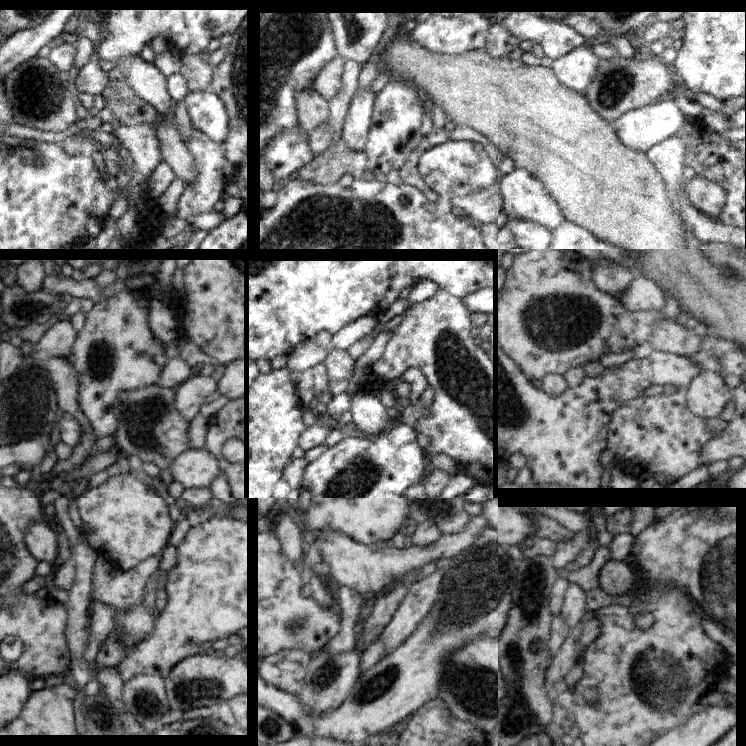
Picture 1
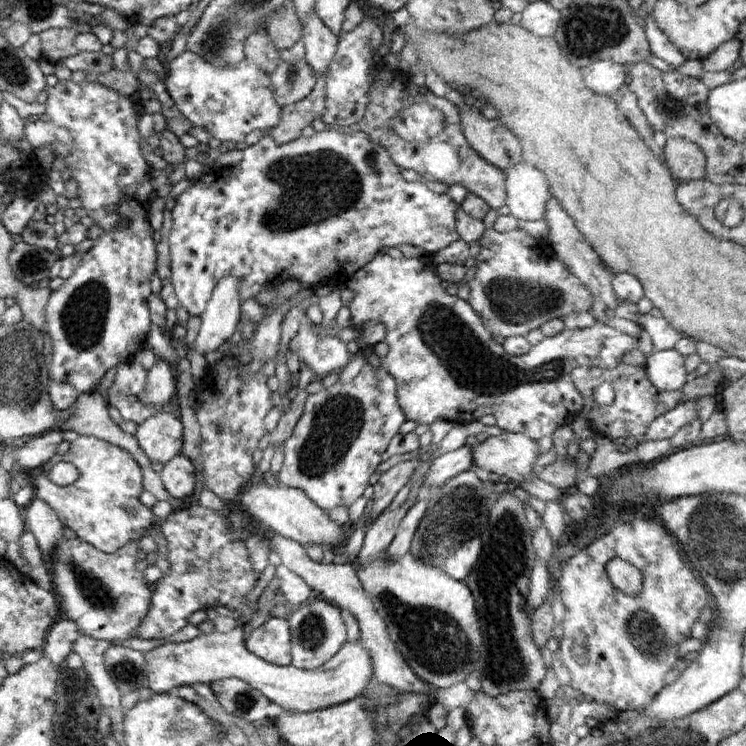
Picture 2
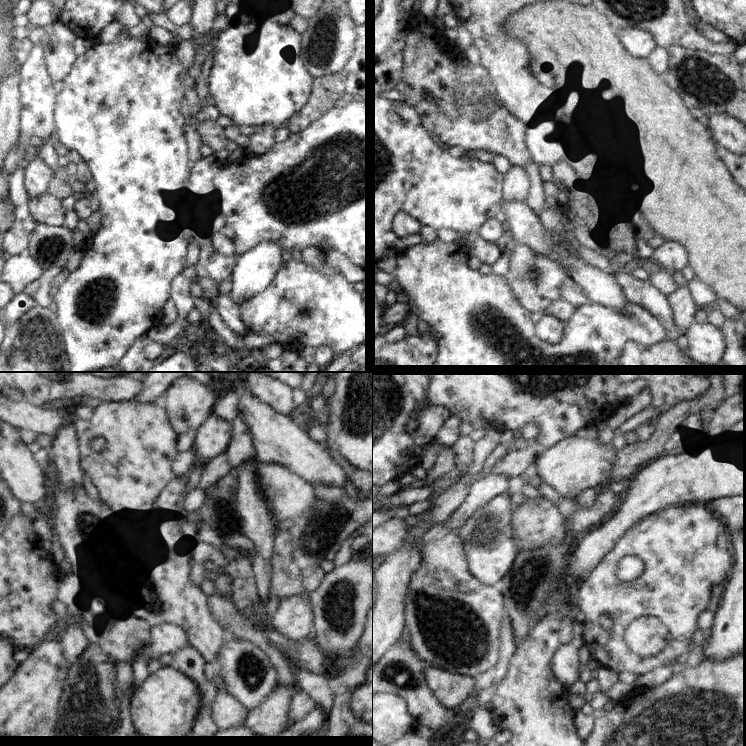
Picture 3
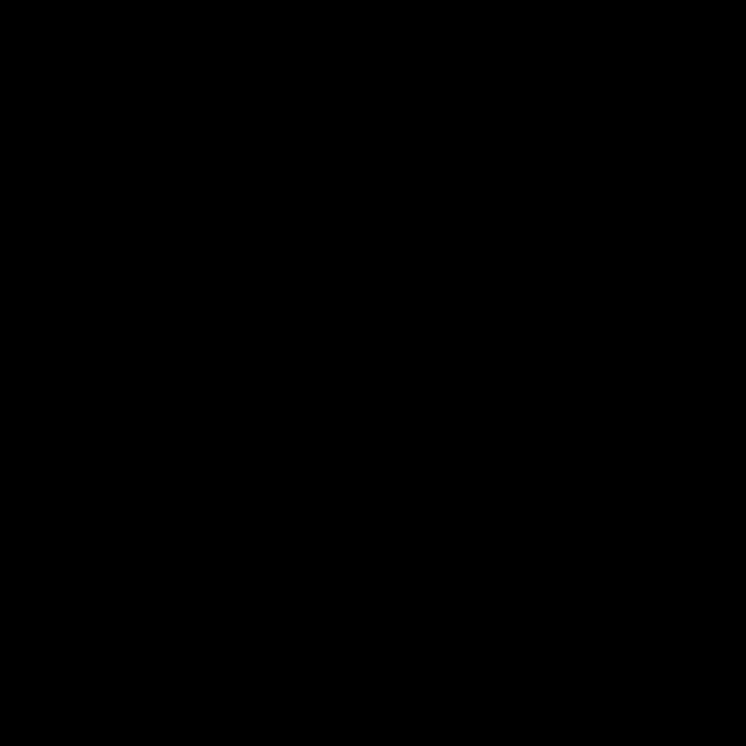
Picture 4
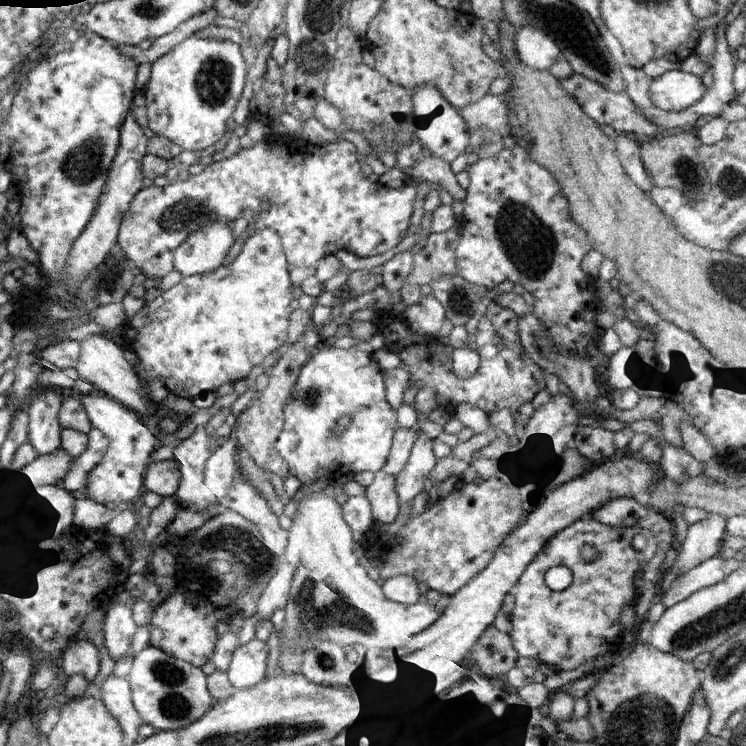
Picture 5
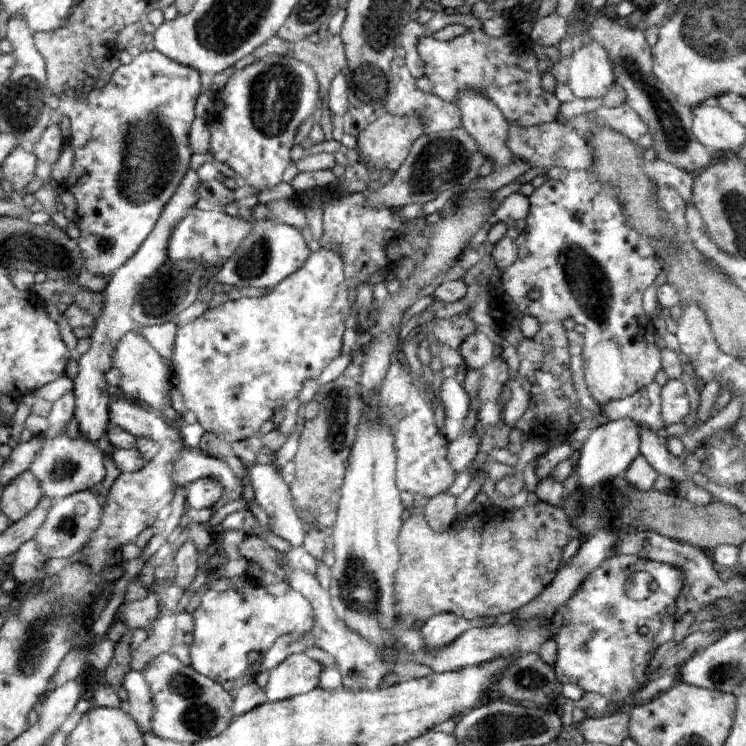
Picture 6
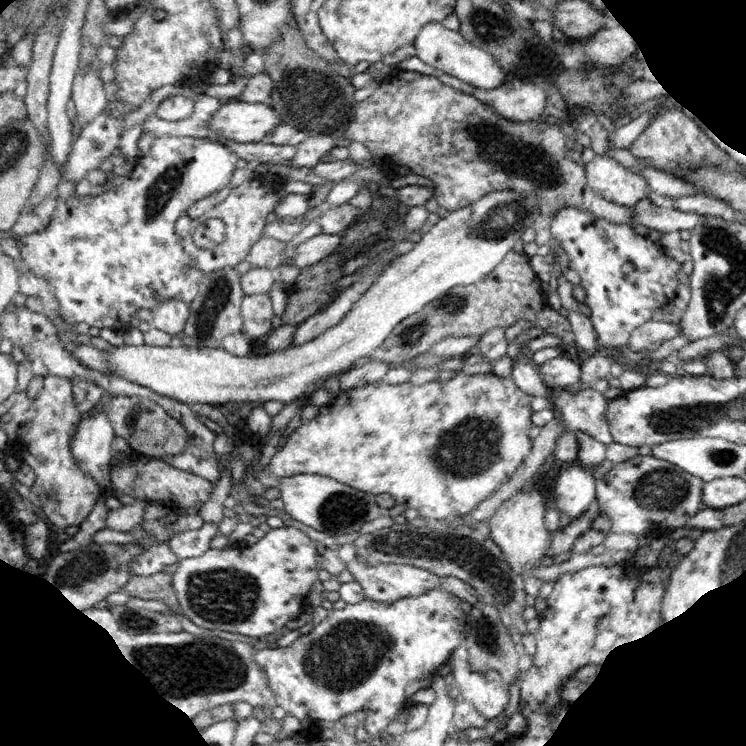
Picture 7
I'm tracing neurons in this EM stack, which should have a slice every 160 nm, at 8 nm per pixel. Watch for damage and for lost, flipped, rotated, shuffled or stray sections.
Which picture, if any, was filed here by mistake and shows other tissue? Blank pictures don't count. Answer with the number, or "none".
none

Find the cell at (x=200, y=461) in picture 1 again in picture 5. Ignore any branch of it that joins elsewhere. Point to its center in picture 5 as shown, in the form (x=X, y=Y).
(x=119, y=477)

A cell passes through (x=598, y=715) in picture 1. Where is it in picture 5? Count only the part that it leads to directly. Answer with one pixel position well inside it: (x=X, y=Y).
(x=568, y=629)

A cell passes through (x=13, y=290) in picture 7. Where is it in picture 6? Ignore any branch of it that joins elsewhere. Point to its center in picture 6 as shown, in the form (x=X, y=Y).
(x=671, y=125)

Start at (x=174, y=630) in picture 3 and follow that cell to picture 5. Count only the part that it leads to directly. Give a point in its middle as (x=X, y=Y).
(x=80, y=658)

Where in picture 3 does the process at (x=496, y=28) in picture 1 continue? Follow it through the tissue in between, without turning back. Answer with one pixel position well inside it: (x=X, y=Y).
(x=507, y=59)

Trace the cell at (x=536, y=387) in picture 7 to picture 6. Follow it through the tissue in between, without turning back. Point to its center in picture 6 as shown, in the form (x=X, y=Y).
(x=271, y=491)

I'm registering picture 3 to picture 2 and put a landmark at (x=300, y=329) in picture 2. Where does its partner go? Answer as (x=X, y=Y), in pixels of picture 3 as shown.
(x=335, y=310)

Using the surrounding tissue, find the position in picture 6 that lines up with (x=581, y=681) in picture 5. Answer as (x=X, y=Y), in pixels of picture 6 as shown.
(x=630, y=716)

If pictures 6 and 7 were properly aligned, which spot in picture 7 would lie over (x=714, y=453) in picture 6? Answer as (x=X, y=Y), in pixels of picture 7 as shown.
(x=186, y=34)

